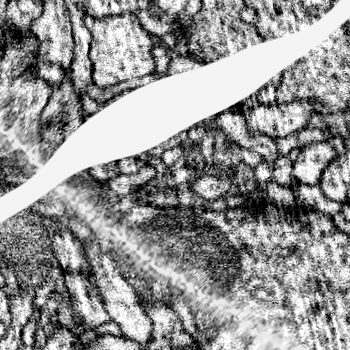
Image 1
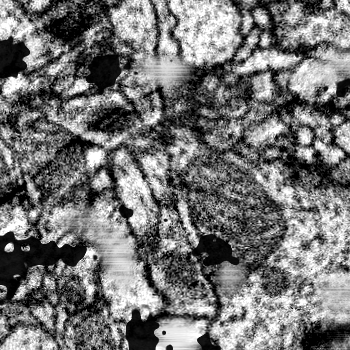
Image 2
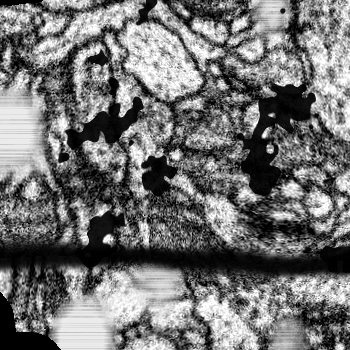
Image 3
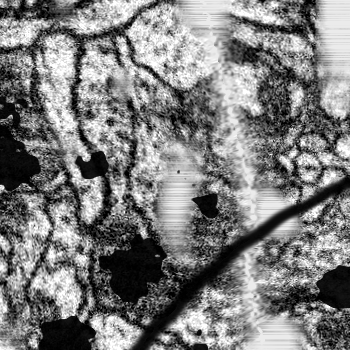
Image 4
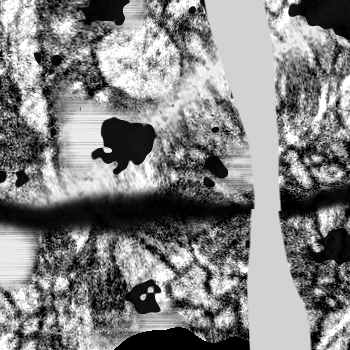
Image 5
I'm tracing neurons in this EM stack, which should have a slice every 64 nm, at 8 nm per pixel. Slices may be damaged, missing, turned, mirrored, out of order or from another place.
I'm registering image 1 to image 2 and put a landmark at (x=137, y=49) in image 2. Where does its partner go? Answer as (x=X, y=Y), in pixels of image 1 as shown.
(x=54, y=75)

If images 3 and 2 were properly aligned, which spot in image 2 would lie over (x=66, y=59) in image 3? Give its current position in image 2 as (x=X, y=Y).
(x=114, y=14)

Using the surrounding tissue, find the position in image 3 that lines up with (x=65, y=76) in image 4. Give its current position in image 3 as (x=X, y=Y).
(x=60, y=100)

